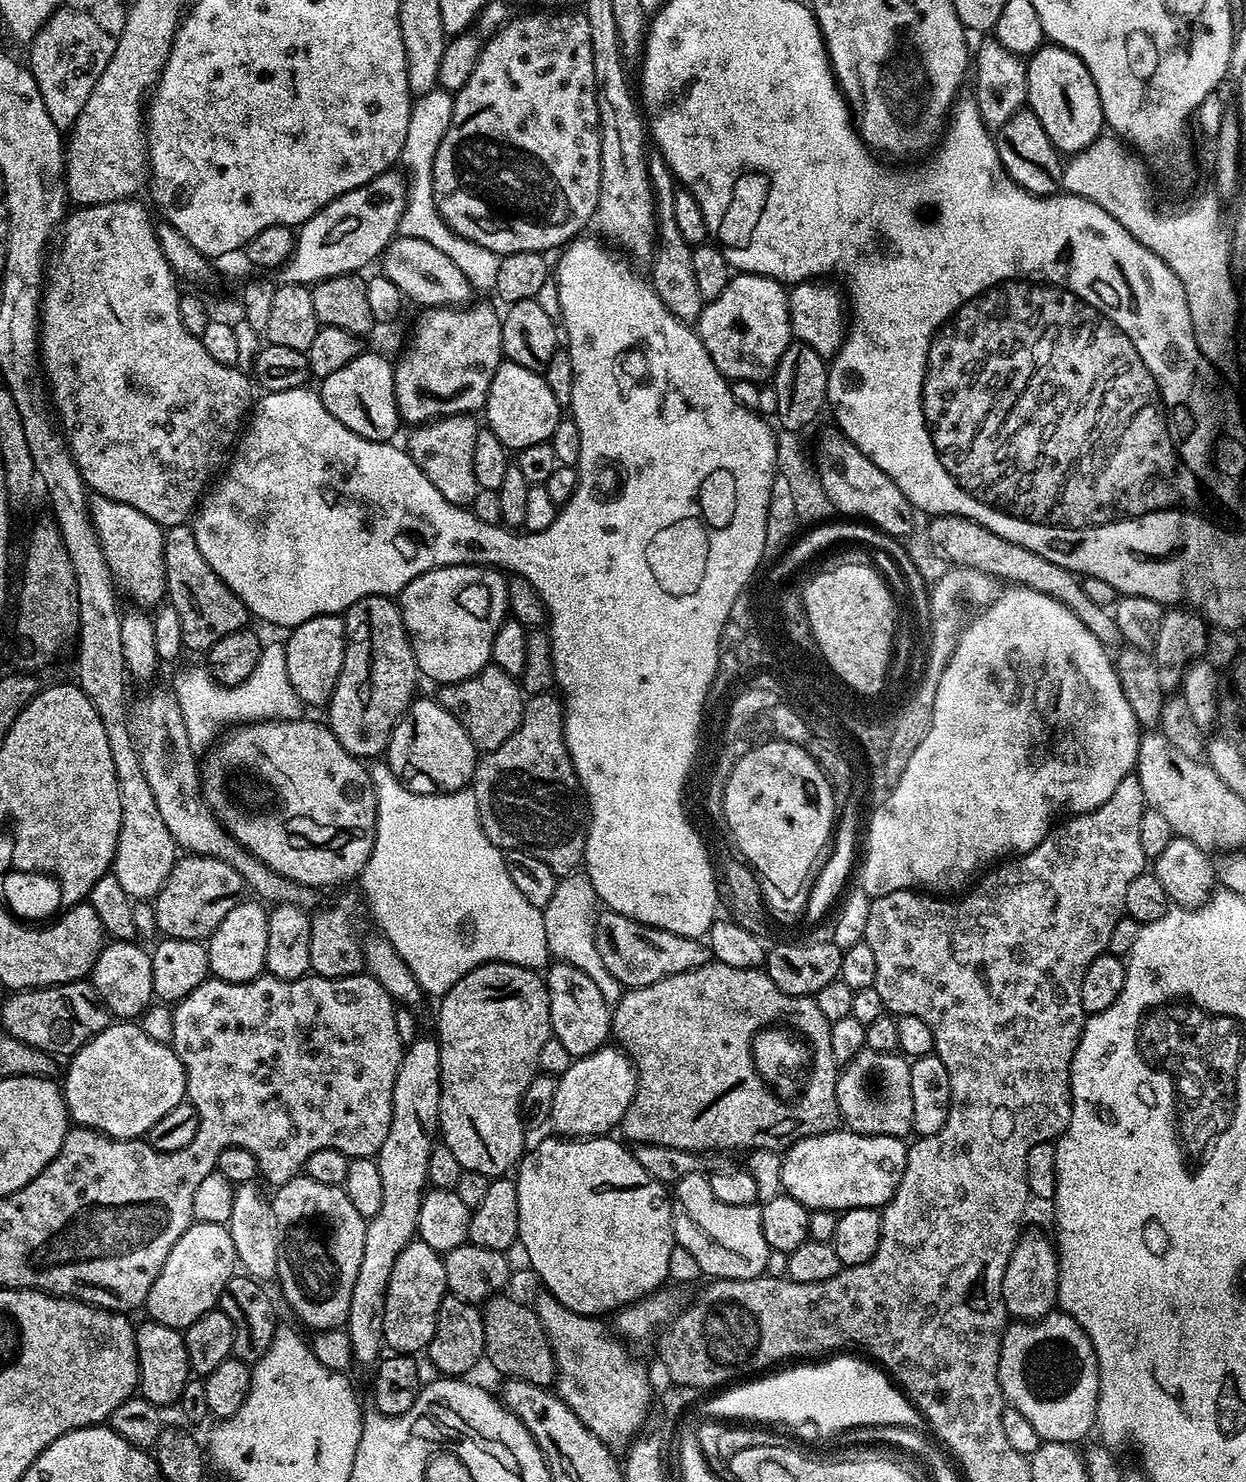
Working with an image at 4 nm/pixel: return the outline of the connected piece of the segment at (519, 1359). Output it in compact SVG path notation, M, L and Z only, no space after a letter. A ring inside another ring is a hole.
M508 1294L490 1297L483 1305L484 1354L487 1363L492 1363L504 1378L525 1380L541 1386L548 1386L556 1379L556 1359L542 1322L536 1316L535 1307L523 1304Z

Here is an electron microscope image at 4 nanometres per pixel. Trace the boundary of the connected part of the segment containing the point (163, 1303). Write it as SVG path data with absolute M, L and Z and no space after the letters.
M193 1222L174 1242L154 1286L148 1291L146 1312L162 1326L186 1329L202 1314L213 1311L220 1303L220 1295L226 1282L237 1271L238 1261L234 1241L229 1229L223 1224Z

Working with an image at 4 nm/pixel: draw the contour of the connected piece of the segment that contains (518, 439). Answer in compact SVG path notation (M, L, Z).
M502 362L488 387L488 400L482 409L488 415L487 427L503 442L509 450L519 450L526 446L549 443L555 427L562 419L562 405L550 394L540 372L526 370L511 362Z

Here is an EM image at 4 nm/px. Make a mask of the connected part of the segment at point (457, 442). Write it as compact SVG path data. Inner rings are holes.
M468 414L460 416L441 416L429 420L427 424L413 427L408 436L406 451L412 461L430 478L434 490L446 498L446 502L461 506L471 506L477 492L480 491L478 482L474 478L474 438L478 431L478 424L472 421Z

